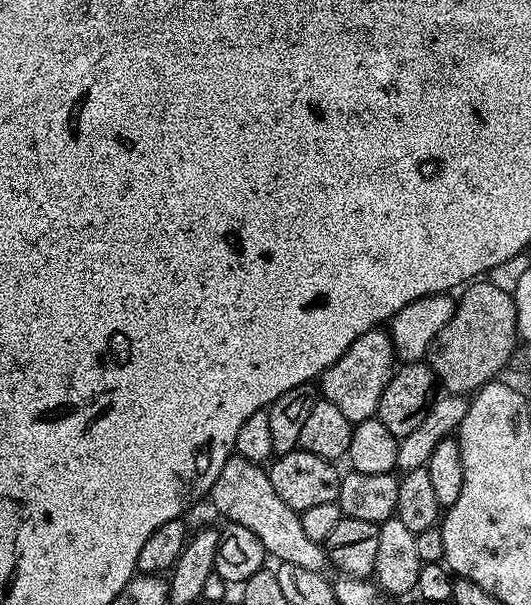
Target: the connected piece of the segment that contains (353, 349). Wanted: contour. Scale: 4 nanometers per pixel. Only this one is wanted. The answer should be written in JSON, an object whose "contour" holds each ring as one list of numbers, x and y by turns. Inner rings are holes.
{"contour":[[385,329,369,330,360,336,320,376,322,382,321,397,327,402,334,402,344,416,348,416,351,424,357,424,375,417,380,404,380,396,384,396,384,388,388,388,388,380,392,380,396,369,396,351,394,340]]}

